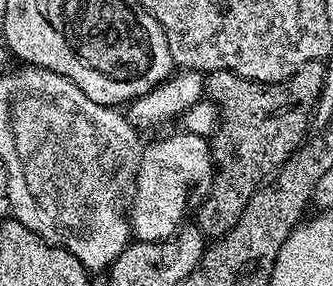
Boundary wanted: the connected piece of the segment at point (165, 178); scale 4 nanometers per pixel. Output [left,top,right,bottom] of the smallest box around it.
[129,131,213,241]

